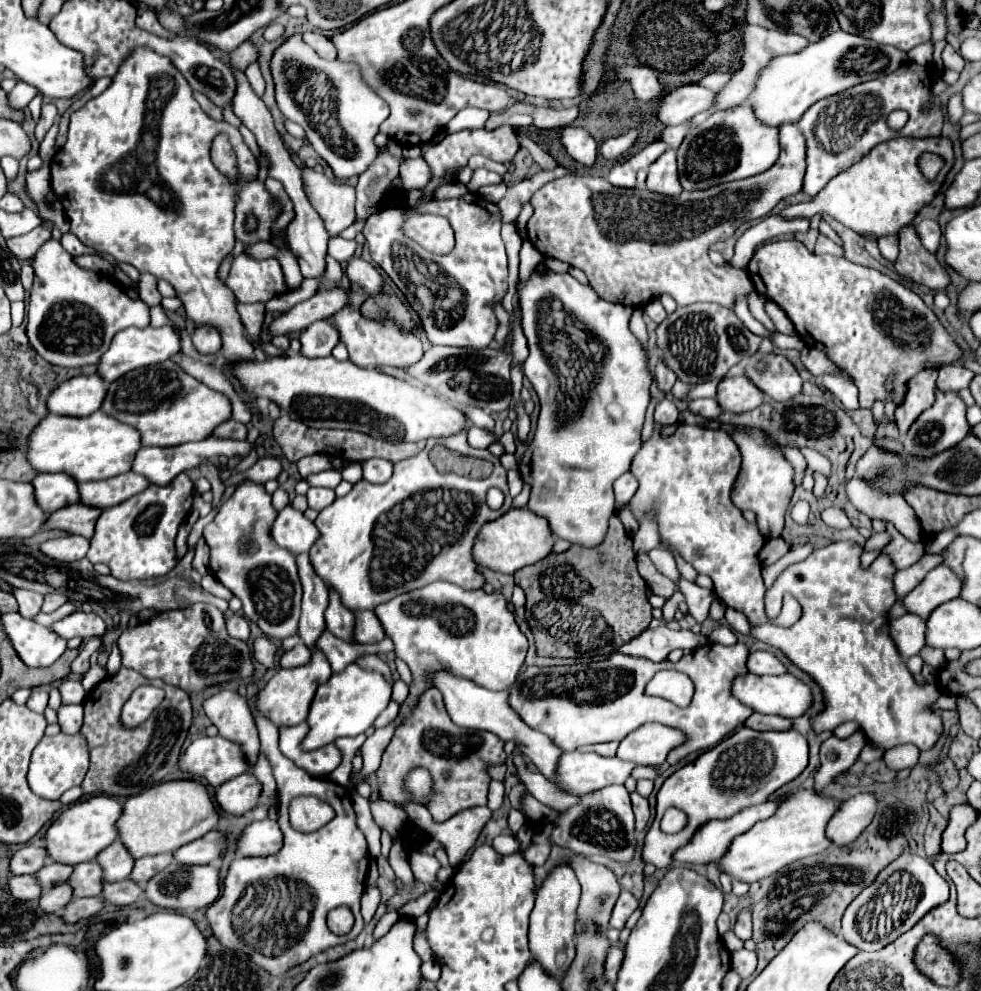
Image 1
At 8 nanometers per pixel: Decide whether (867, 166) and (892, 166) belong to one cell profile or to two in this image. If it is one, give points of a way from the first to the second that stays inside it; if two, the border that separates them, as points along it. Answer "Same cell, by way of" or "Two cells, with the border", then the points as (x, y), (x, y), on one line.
Same cell, by way of (879, 167)

